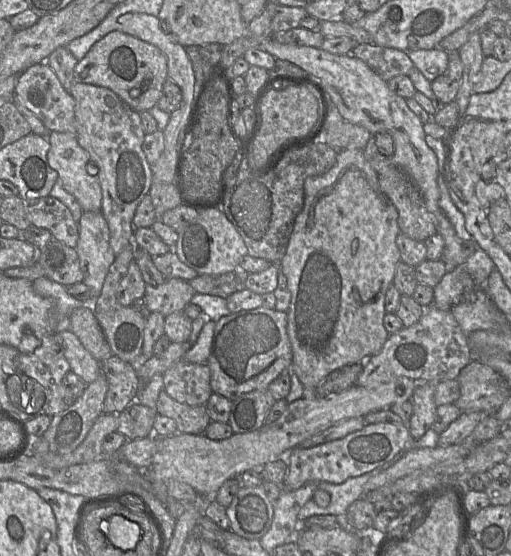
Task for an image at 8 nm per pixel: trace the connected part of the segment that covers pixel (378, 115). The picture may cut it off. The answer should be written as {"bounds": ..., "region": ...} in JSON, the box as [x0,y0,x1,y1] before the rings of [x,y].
{"bounds":[257,35,467,271],"region":[[[273,35],[262,41],[257,49],[271,54],[275,59],[292,62],[305,70],[321,84],[329,102],[337,108],[345,121],[365,128],[370,134],[387,132],[392,136],[395,152],[392,158],[387,160],[391,165],[403,170],[419,188],[427,210],[434,217],[437,233],[444,239],[442,261],[446,271],[464,263],[467,258],[462,247],[463,240],[457,236],[452,223],[439,206],[437,155],[427,145],[423,123],[407,106],[406,99],[391,91],[387,83],[365,62],[350,54],[335,55],[321,48],[282,44],[277,42]]]}

